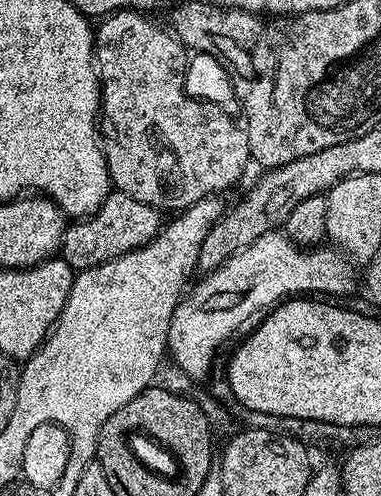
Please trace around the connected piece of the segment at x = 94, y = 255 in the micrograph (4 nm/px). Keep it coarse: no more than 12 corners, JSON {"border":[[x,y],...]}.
{"border":[[111,191],[67,224],[61,260],[91,269],[144,247],[164,217]]}

